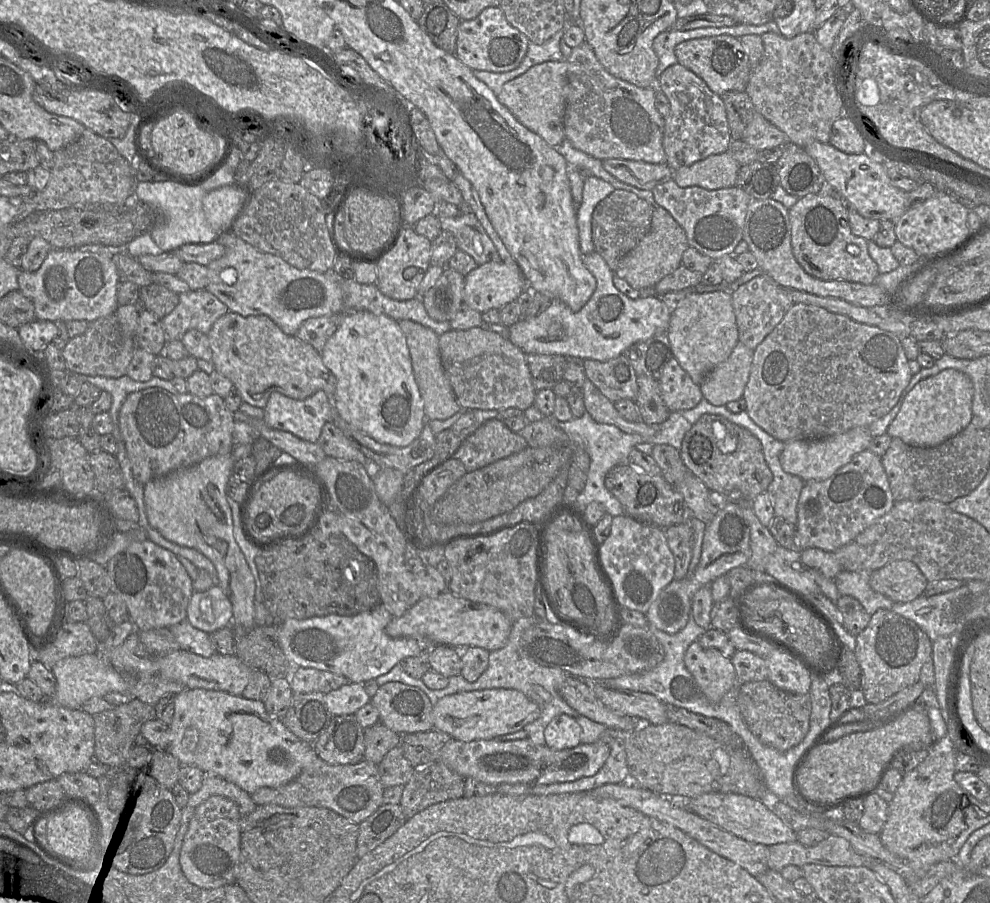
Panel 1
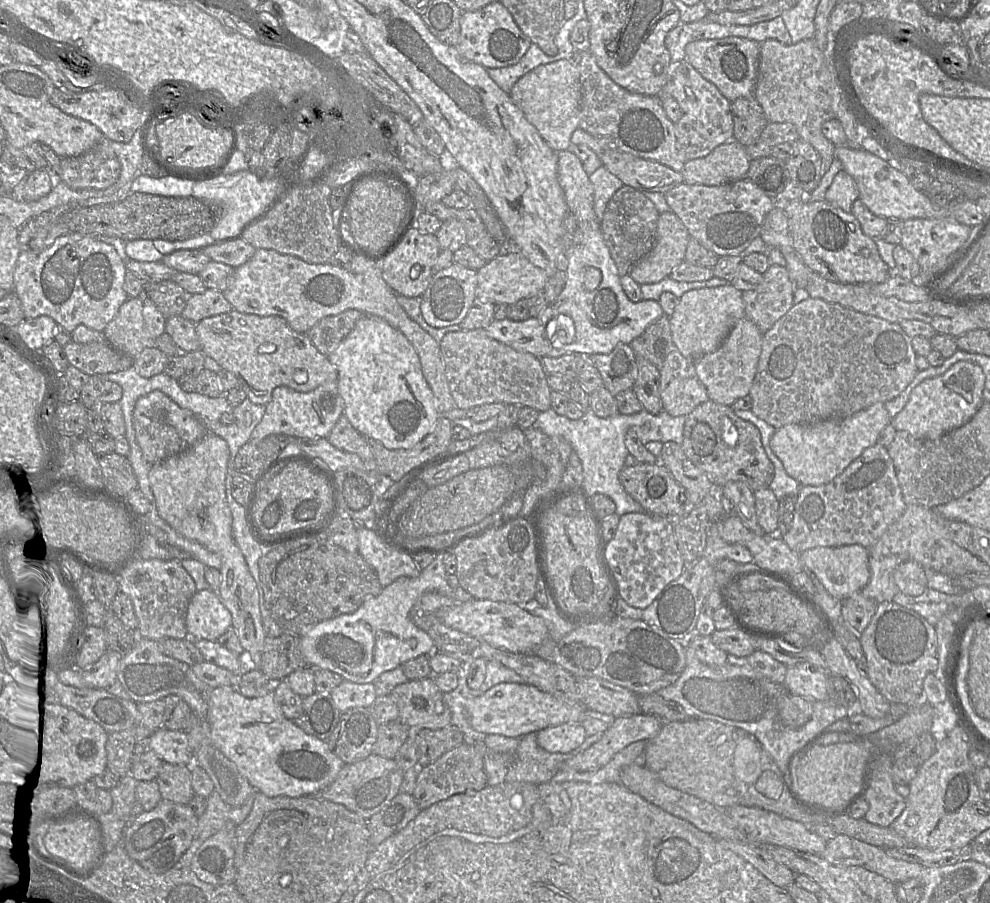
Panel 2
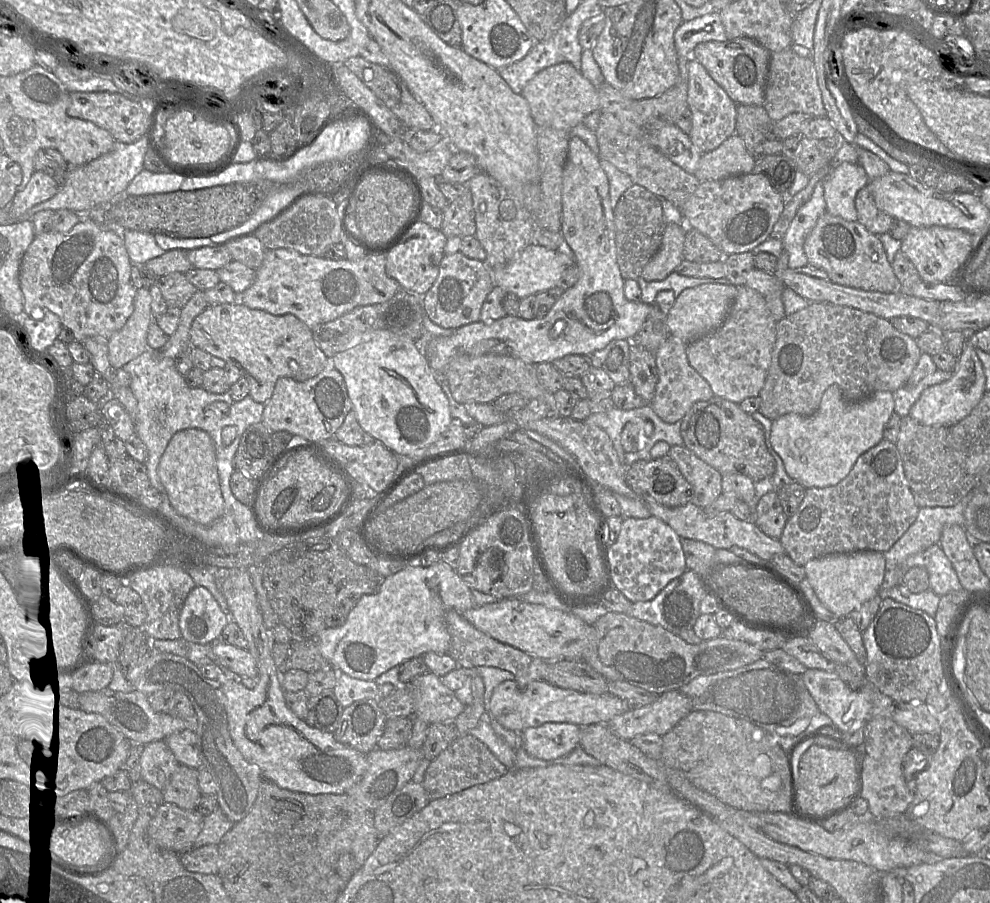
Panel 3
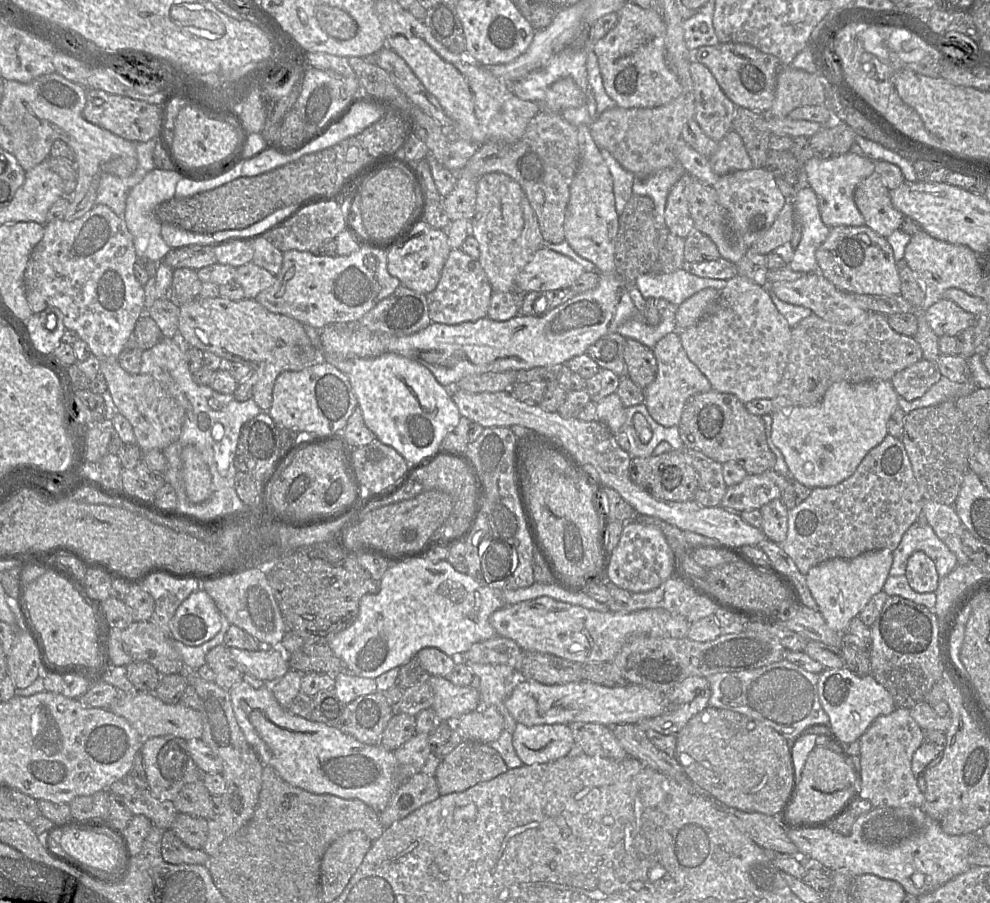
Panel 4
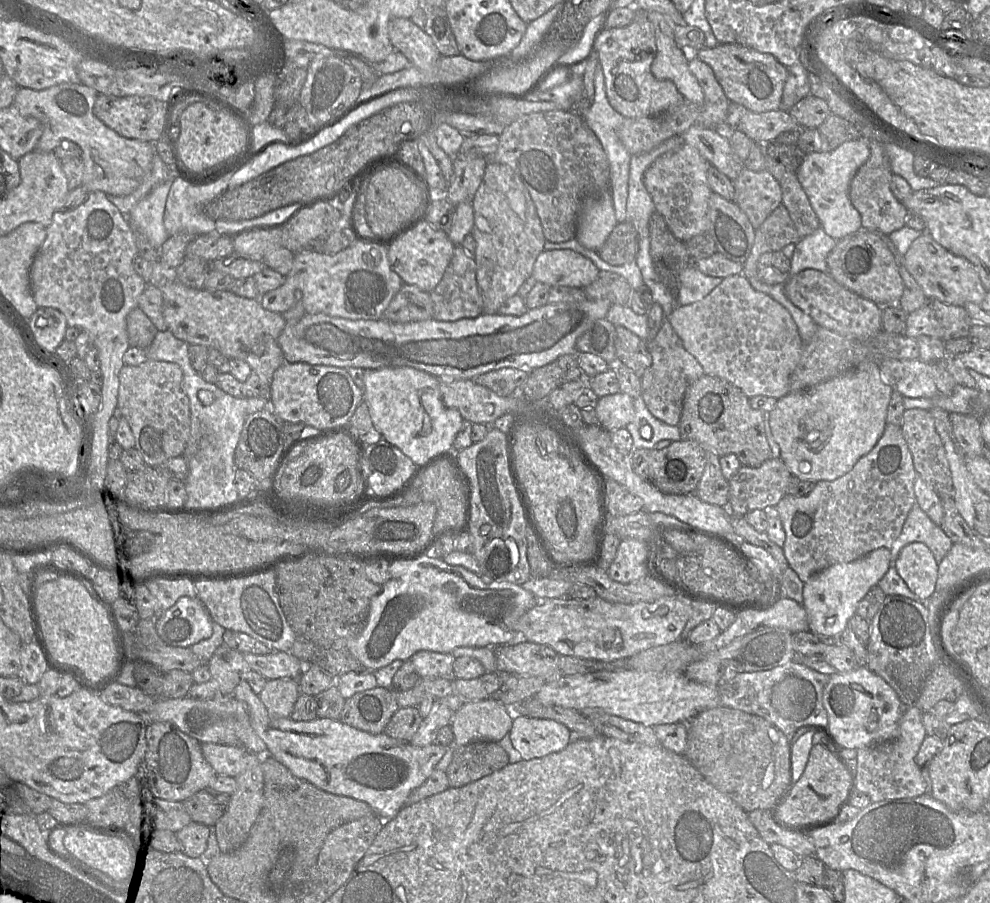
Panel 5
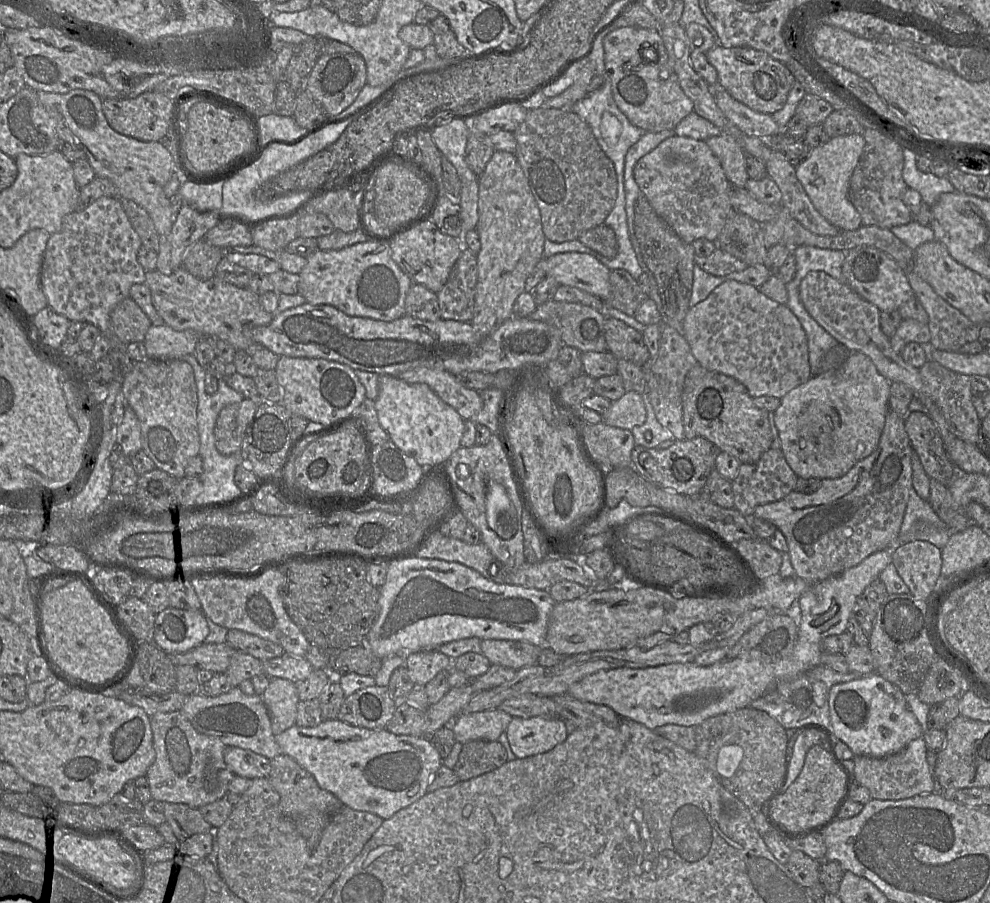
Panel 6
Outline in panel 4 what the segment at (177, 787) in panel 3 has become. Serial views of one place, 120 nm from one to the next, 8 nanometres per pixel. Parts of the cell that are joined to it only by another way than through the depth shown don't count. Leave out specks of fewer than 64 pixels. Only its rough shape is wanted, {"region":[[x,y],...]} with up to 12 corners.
{"region":[[202,780],[185,784],[173,803],[178,812],[215,816]]}

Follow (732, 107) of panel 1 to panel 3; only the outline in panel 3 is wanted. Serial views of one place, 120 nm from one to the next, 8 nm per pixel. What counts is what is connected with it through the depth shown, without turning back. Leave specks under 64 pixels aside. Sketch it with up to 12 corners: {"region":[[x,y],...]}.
{"region":[[737,104],[735,134],[753,155],[772,132],[763,106]]}

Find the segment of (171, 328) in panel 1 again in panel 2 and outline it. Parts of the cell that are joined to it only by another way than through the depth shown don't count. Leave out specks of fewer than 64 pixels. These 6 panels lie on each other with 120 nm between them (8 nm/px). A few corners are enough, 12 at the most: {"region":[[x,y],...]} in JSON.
{"region":[[222,292],[191,295],[181,315],[194,323],[233,310]]}

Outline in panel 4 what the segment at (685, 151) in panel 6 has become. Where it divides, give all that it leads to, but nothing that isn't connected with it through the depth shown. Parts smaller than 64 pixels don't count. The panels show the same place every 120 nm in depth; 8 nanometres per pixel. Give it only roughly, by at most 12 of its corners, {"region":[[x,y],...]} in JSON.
{"region":[[685,173],[669,192],[664,221],[670,233],[686,239],[694,228]]}

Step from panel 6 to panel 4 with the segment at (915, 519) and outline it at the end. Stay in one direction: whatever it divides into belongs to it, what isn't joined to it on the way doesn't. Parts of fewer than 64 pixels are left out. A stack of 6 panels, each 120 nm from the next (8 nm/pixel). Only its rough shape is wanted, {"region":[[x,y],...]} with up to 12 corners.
{"region":[[912,524],[892,552],[891,576],[922,551],[939,578],[958,565],[929,524]]}

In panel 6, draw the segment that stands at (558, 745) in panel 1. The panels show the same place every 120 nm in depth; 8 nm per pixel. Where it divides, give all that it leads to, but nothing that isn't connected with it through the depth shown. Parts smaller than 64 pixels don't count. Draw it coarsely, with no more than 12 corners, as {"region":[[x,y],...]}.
{"region":[[513,717],[517,758],[547,752],[569,735],[559,717]]}

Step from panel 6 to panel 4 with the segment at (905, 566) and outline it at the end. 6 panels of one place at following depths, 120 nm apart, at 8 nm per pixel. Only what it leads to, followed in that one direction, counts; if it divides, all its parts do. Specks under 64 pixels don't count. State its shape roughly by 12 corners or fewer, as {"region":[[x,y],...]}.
{"region":[[922,551],[909,557],[905,576],[918,593],[935,592],[934,561]]}

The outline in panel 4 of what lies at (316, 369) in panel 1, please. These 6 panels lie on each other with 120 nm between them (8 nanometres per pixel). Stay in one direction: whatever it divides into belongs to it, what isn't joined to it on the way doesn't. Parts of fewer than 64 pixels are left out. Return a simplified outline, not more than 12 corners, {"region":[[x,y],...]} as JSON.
{"region":[[255,299],[179,306],[178,338],[249,366],[267,412],[284,371],[321,360],[297,320]]}

